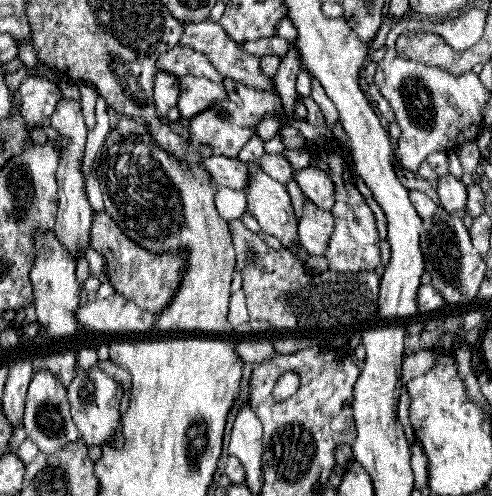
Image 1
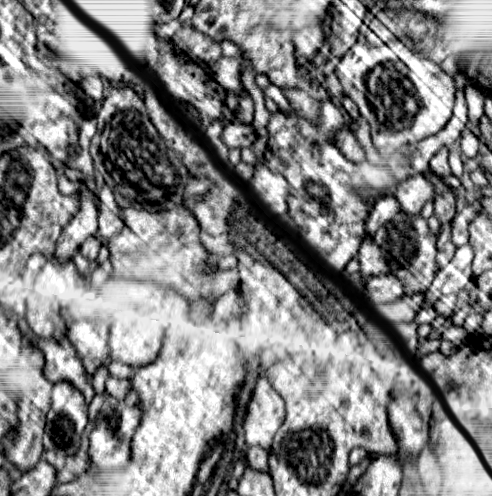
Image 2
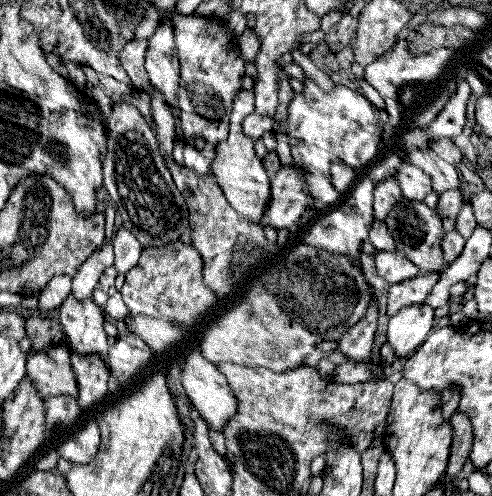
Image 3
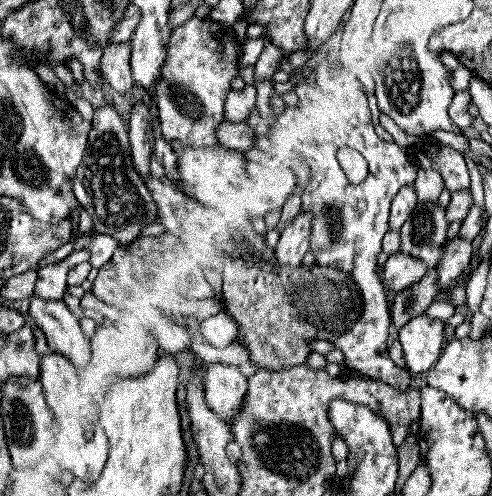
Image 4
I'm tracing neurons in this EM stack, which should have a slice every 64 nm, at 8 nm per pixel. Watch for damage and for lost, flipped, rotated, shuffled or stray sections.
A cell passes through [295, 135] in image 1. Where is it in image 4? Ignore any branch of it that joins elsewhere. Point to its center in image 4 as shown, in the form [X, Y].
[237, 136]

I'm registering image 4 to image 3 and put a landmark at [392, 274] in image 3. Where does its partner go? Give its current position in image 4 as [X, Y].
[401, 280]

